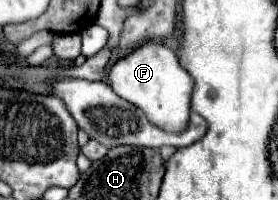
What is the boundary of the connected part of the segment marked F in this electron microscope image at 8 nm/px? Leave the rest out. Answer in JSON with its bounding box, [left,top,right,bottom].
[108,41,194,131]

